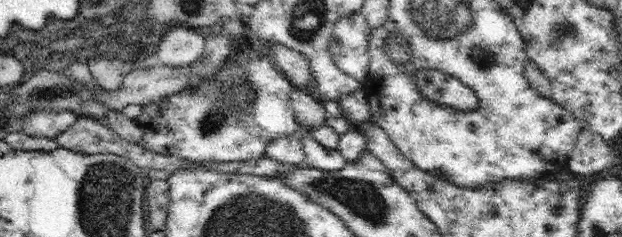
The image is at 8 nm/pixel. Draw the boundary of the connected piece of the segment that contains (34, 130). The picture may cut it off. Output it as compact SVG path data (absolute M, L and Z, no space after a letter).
M69 110L34 112L24 116L24 124L20 131L30 136L55 138L70 126L74 126L74 122L79 118L76 112Z

